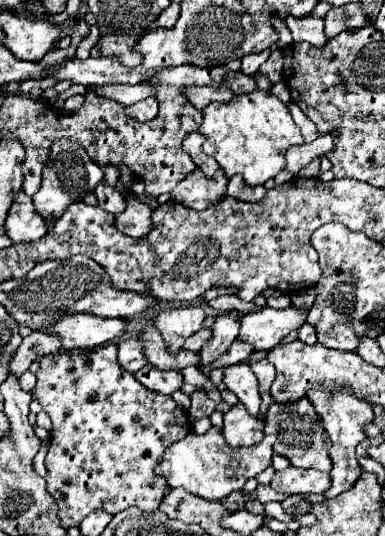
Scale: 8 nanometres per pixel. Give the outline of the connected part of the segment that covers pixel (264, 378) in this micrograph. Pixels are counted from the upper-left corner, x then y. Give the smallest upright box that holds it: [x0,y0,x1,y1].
[250,359,276,413]

